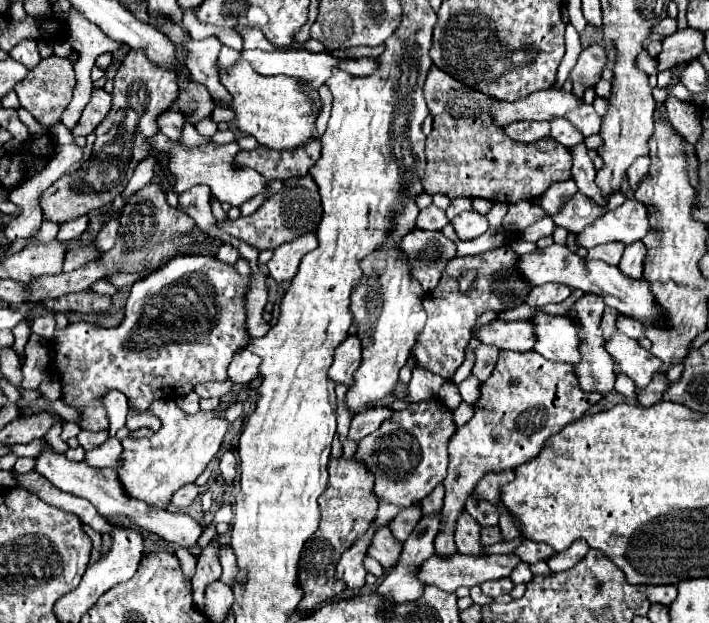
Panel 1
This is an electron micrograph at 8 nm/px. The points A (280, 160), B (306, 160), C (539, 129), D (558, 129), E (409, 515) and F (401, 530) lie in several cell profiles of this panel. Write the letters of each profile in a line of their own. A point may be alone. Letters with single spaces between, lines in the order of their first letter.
A B
C
D
E F

